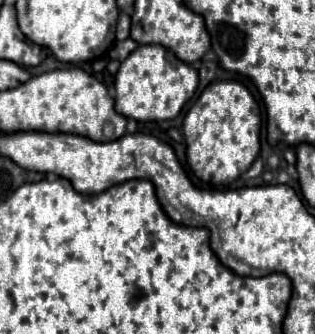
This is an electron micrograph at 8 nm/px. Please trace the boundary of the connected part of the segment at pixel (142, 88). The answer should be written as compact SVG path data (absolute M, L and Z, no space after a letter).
M140 45L122 61L122 65L116 73L114 87L116 87L116 111L120 115L136 119L140 123L166 121L166 119L174 119L182 111L182 107L192 99L192 95L198 87L198 73L196 73L196 69L192 69L190 65L180 61L176 55L170 55L168 49L164 49L162 45Z

